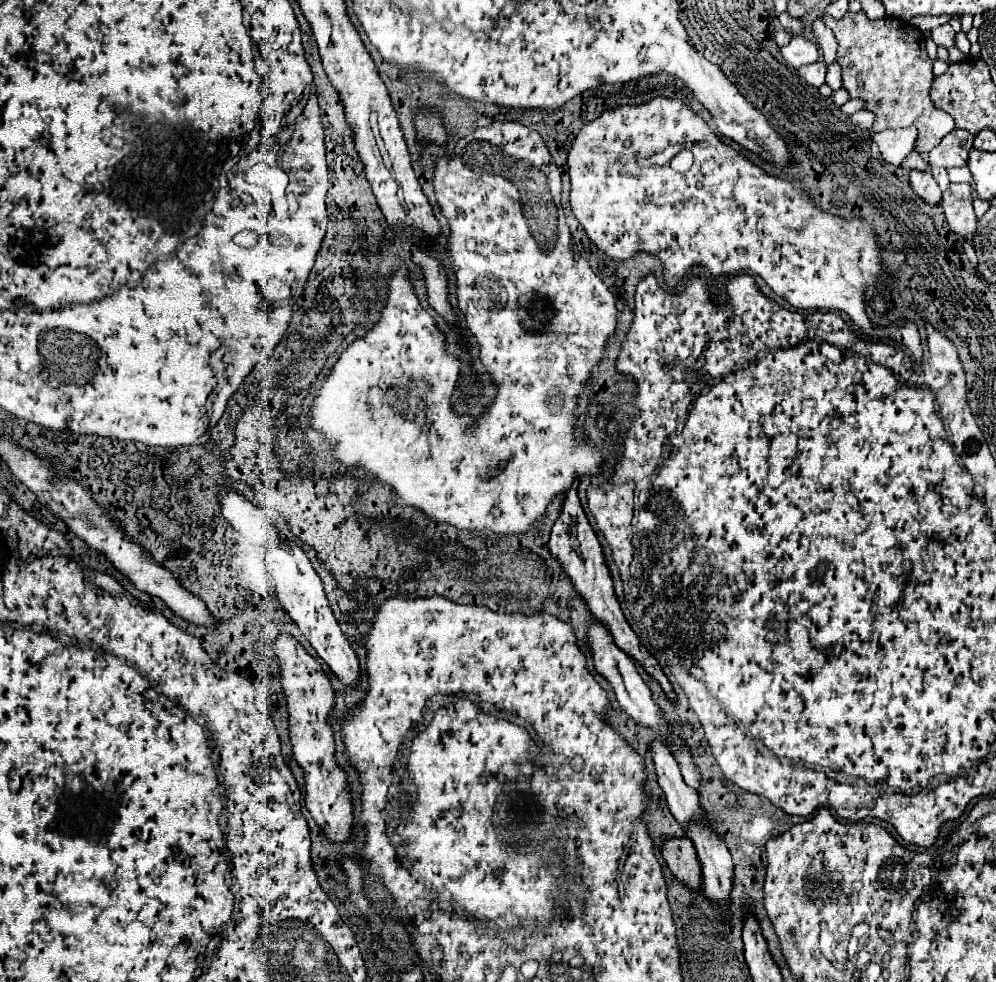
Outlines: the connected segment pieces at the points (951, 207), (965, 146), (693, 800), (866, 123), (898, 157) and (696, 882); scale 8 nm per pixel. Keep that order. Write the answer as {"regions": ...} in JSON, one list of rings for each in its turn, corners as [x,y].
{"regions":[[[[950,184],[938,206],[942,206],[944,218],[948,226],[952,226],[952,232],[960,240],[972,240],[976,232],[976,214],[972,208],[970,184]]],[[[952,130],[942,142],[928,154],[928,164],[930,166],[940,166],[940,168],[952,168],[952,166],[966,166],[968,152],[972,148],[974,136],[966,130]]],[[[656,738],[650,742],[648,750],[652,752],[656,778],[658,778],[660,788],[664,790],[668,808],[670,808],[672,816],[680,822],[680,826],[684,828],[684,826],[688,826],[688,822],[692,822],[696,818],[704,818],[704,810],[700,806],[698,792],[688,788],[686,782],[682,780],[680,768],[676,766],[668,746],[664,746],[664,742],[660,742],[660,738]]],[[[860,110],[860,112],[856,112],[856,114],[850,116],[850,124],[858,126],[864,132],[868,132],[872,128],[872,122],[874,122],[874,114],[868,112],[868,110]]],[[[898,128],[898,130],[880,130],[870,132],[870,138],[878,144],[880,156],[884,162],[900,166],[902,160],[912,152],[916,142],[916,130],[914,128]]],[[[668,838],[662,844],[662,858],[666,860],[672,874],[684,882],[692,892],[702,888],[702,868],[696,858],[696,850],[688,838]]]]}

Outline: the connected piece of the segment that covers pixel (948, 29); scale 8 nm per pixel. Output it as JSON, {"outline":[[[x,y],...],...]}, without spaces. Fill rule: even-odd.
{"outline":[[[944,24],[936,30],[930,32],[932,34],[932,40],[938,44],[938,46],[944,46],[944,48],[952,48],[954,46],[954,30],[950,24]]]}

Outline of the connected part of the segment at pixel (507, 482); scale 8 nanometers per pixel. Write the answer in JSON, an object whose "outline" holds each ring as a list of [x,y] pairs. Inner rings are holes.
{"outline":[[[494,122],[486,128],[478,128],[476,132],[472,132],[470,136],[462,138],[456,144],[456,156],[452,160],[438,160],[436,162],[436,170],[434,170],[434,190],[436,190],[436,198],[438,204],[442,208],[442,214],[446,216],[446,220],[450,222],[450,236],[448,236],[448,254],[452,258],[452,264],[456,268],[456,276],[458,276],[458,302],[460,302],[460,310],[466,316],[468,328],[470,332],[478,338],[480,342],[480,360],[482,364],[488,368],[492,380],[498,386],[498,394],[492,402],[492,406],[488,408],[488,412],[484,416],[478,418],[478,426],[474,426],[474,418],[470,416],[456,416],[452,412],[452,392],[458,380],[458,368],[460,362],[452,356],[446,354],[444,348],[444,336],[438,332],[436,322],[432,320],[432,316],[428,316],[428,312],[420,306],[410,280],[408,280],[408,268],[402,262],[396,262],[396,274],[390,280],[390,292],[388,292],[388,304],[382,310],[382,318],[380,322],[362,338],[356,340],[354,344],[350,344],[346,348],[346,352],[340,356],[340,360],[336,362],[334,370],[330,372],[330,376],[324,380],[322,388],[318,390],[318,396],[312,404],[312,414],[310,414],[310,422],[314,426],[314,430],[320,430],[328,440],[330,446],[334,448],[336,458],[346,464],[346,466],[360,466],[362,470],[374,474],[380,482],[388,482],[394,492],[396,492],[396,504],[398,506],[414,506],[420,508],[428,518],[438,520],[438,522],[446,522],[452,524],[460,530],[484,530],[490,528],[492,532],[500,532],[500,534],[522,534],[526,532],[540,516],[544,516],[546,506],[552,502],[554,494],[558,492],[566,492],[576,476],[584,476],[584,474],[598,474],[600,466],[602,466],[602,456],[596,448],[590,446],[588,438],[582,436],[580,430],[574,430],[574,422],[576,416],[572,414],[576,410],[576,400],[578,394],[584,390],[584,382],[592,376],[590,372],[594,370],[594,366],[598,364],[598,360],[602,358],[604,352],[604,344],[608,340],[610,334],[614,334],[616,328],[616,304],[614,304],[614,296],[612,292],[606,288],[606,284],[590,270],[590,264],[584,258],[574,258],[572,252],[572,236],[566,224],[566,218],[562,214],[562,206],[560,206],[560,172],[542,140],[542,136],[518,122]],[[468,304],[476,306],[476,314],[468,312]],[[412,384],[426,384],[428,390],[422,392],[422,388],[418,390],[418,408],[407,405],[407,398],[410,396],[410,386]]]}

